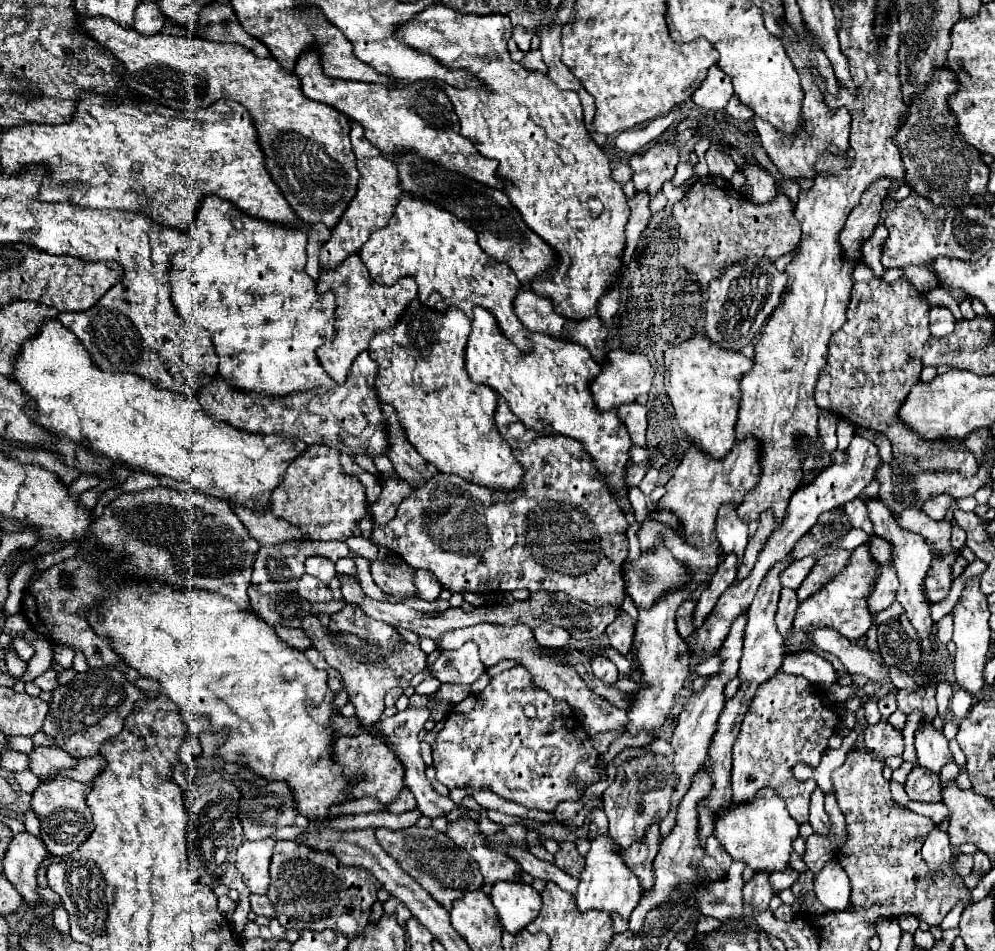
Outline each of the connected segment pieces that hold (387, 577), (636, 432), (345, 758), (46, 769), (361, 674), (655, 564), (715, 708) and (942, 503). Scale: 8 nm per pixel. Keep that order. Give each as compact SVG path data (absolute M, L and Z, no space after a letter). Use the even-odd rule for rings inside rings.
M370 560L370 572L378 588L386 594L394 594L398 598L414 596L414 584L412 584L412 568L402 564L402 566L392 566L386 560Z
M636 402L632 404L622 404L616 408L618 418L622 420L622 424L628 428L628 434L632 438L632 444L636 446L644 446L646 444L646 406L640 406Z
M362 732L360 736L338 736L334 742L334 754L332 762L342 768L344 778L348 778L348 790L352 800L356 798L376 798L380 804L388 806L396 796L400 794L402 780L404 780L404 768L398 762L398 758L386 748L386 744L378 738L372 738L372 734ZM358 772L362 778L358 778Z
M34 748L30 754L30 770L40 778L56 778L62 770L74 768L78 758L70 756L60 748Z
M306 616L302 620L302 630L310 636L310 640L314 642L314 648L318 648L324 654L326 662L342 674L344 690L348 692L350 702L356 706L356 716L360 718L362 724L372 724L374 720L380 718L384 710L384 696L390 688L408 684L412 676L426 666L426 654L420 650L420 646L406 644L402 652L378 652L378 648L368 646L356 636L350 636L350 634L340 636L330 632L328 628L320 624L316 616Z
M660 542L648 554L642 554L638 562L624 574L626 592L632 596L636 606L650 606L658 600L658 594L678 588L688 582L686 566L678 564Z
M740 616L738 620L734 620L722 650L720 650L720 658L724 660L724 666L720 668L718 674L714 674L708 684L690 696L688 706L680 712L678 716L678 726L672 734L672 748L674 748L674 780L676 780L676 788L672 792L672 800L670 800L670 810L666 814L664 820L660 820L660 836L668 836L670 830L676 826L676 814L678 814L678 804L680 800L686 796L686 792L692 786L692 780L696 776L696 772L700 772L706 766L706 748L710 746L710 736L714 736L714 720L718 720L718 712L722 712L722 704L724 704L724 684L728 680L732 680L738 672L738 656L742 652L742 624L744 624L744 616Z
M936 494L936 496L930 496L924 504L922 504L922 512L926 514L926 516L930 516L932 520L942 520L944 518L944 514L946 514L946 510L950 508L950 496L948 494Z

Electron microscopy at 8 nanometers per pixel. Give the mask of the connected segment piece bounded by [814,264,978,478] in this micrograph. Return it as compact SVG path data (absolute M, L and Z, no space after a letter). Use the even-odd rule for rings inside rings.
M860 264L854 270L854 292L850 300L850 308L846 312L848 320L846 324L834 332L834 336L828 342L828 360L824 370L818 376L814 398L818 408L834 410L836 414L848 418L852 424L860 428L872 428L888 436L892 442L894 456L912 456L922 470L954 470L964 478L972 478L978 472L976 456L964 448L964 442L958 438L940 438L936 442L926 440L916 430L908 428L906 422L900 420L898 408L904 404L908 392L912 386L920 382L920 370L922 370L922 348L926 340L932 336L928 326L928 302L914 290L914 286L908 280L900 280L894 286L884 286L880 278L872 274L872 270L866 264Z

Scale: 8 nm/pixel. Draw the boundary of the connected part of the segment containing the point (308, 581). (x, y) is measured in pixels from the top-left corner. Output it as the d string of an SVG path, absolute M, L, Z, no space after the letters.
M302 574L300 576L296 594L302 596L302 598L306 598L308 602L330 602L332 600L330 588L324 582L320 582L318 578L310 576L310 574Z

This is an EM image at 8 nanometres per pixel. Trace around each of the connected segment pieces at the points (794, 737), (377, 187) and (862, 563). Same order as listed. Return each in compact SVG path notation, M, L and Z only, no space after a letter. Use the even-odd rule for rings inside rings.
M776 672L770 680L760 684L732 750L732 804L746 804L754 800L758 790L774 788L786 802L790 816L798 824L808 822L810 796L818 784L816 780L796 780L792 766L796 762L806 762L810 766L820 764L828 748L828 738L838 734L840 716L834 708L838 708L838 704L804 676Z
M350 120L350 140L352 140L352 150L356 154L356 164L358 164L358 172L360 172L358 190L356 190L356 196L350 200L346 212L338 220L338 224L332 228L330 238L320 248L320 266L322 268L336 268L346 256L356 254L358 248L368 240L368 236L374 230L388 224L390 216L394 214L394 206L398 204L398 198L402 194L396 166L390 164L390 160L382 160L382 154L378 152L378 148L374 148L366 140L362 126L356 120ZM378 156L380 156L380 160L372 160Z
M868 544L854 548L846 568L842 572L838 572L830 582L826 582L816 594L812 594L810 598L806 598L804 602L798 604L798 612L794 618L794 632L786 640L786 652L804 650L802 644L806 640L810 640L808 630L818 628L818 626L832 626L848 640L862 638L868 632L868 628L872 626L872 616L868 612L868 596L876 586L878 570L880 570L880 564L872 558Z

